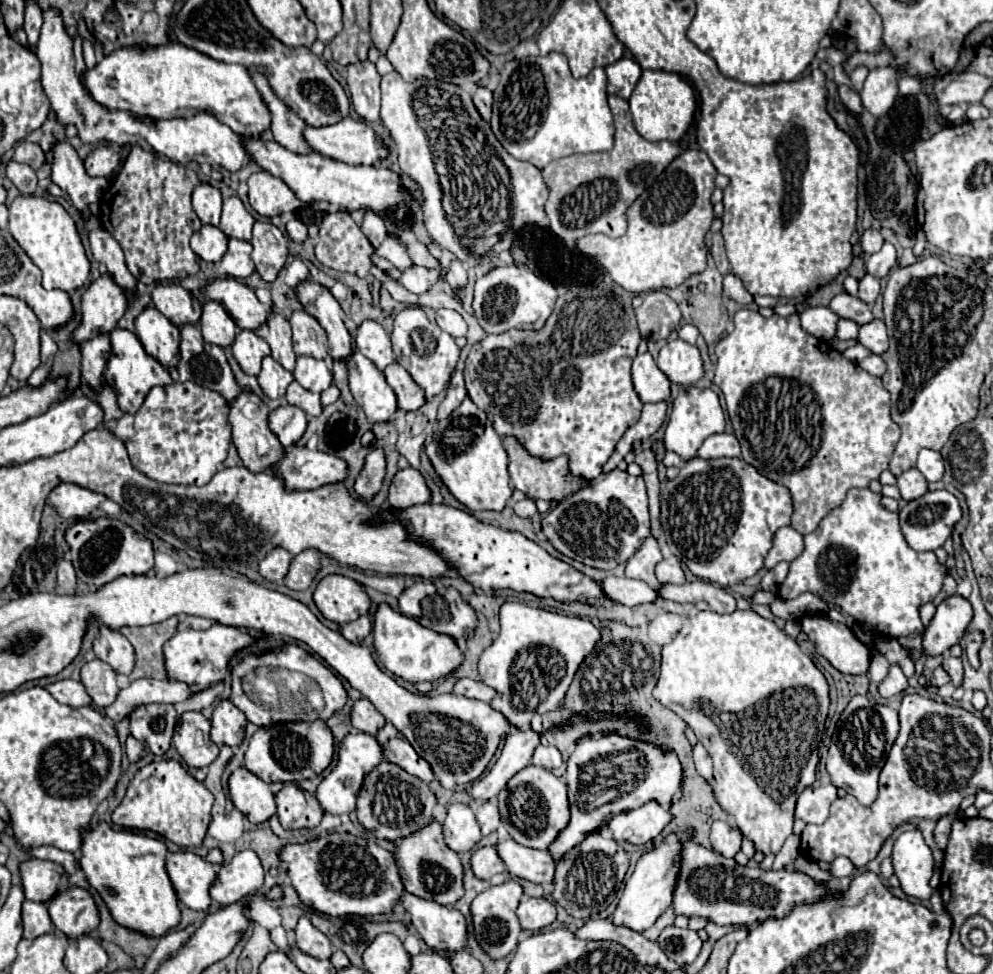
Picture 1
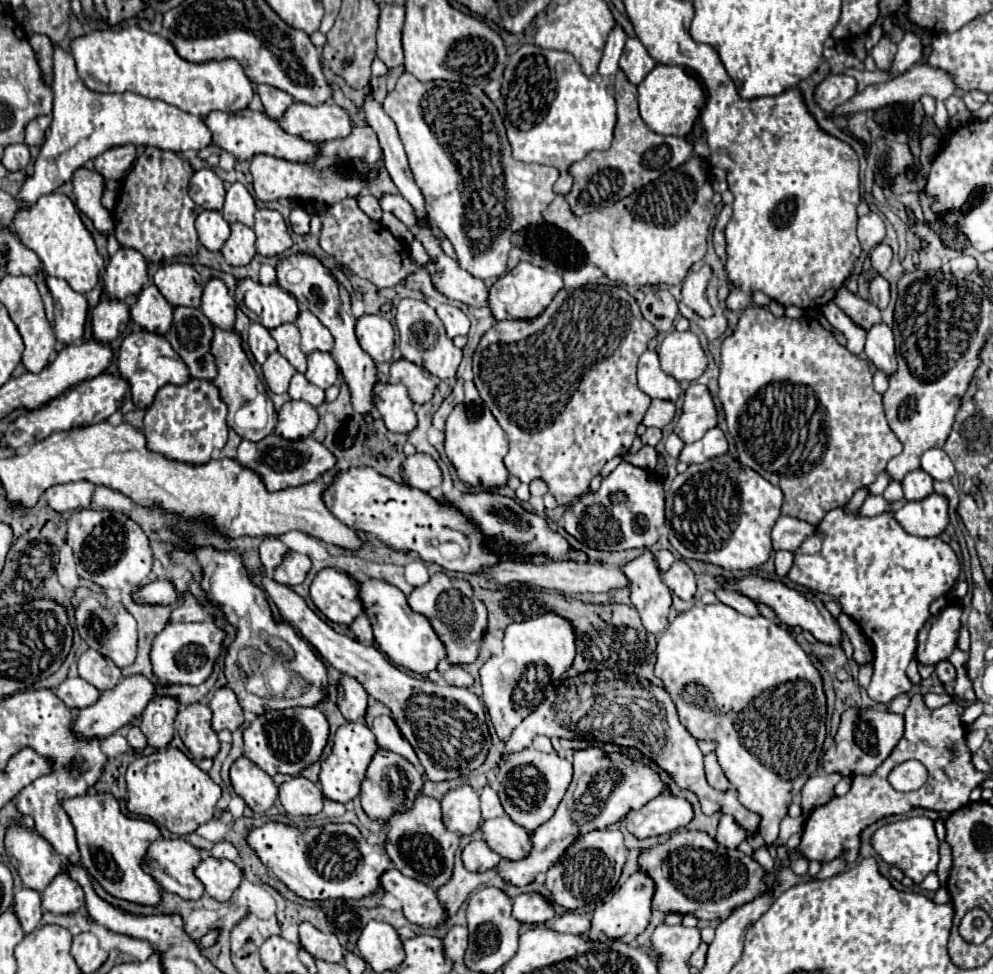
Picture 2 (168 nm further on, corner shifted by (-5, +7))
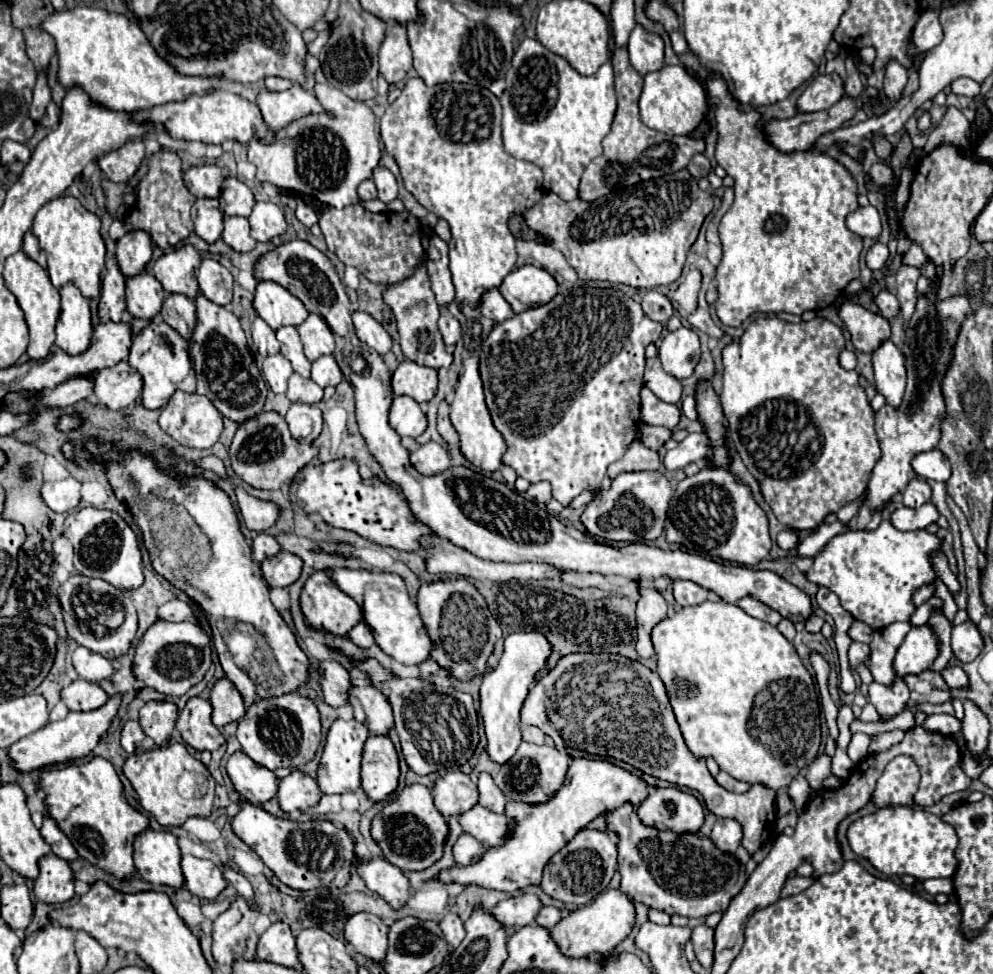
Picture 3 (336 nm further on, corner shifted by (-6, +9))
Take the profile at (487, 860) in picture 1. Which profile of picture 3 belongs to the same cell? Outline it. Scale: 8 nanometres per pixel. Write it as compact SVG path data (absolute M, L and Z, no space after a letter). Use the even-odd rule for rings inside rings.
M462 833L454 845L454 859L458 865L472 865L484 857L486 847L482 841L476 841L470 833Z

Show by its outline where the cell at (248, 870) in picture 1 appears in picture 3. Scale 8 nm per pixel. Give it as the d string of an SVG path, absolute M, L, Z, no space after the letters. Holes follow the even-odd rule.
M192 855L182 857L182 871L186 877L186 889L202 899L216 899L228 885L218 865L208 859L198 859Z

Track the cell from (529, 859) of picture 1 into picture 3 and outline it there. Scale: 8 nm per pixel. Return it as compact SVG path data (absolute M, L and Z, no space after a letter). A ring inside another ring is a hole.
M482 805L472 807L468 813L460 815L458 821L466 833L482 841L486 847L500 847L512 833L512 821L504 813L492 813Z

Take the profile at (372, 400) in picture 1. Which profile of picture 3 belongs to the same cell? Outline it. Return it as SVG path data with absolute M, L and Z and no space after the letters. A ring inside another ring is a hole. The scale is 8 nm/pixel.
M396 395L390 407L390 427L400 437L418 437L426 429L426 415L420 411L420 405L412 397Z

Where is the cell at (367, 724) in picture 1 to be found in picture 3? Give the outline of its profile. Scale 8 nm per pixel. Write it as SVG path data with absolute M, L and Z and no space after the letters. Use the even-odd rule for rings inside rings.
M322 661L320 663L320 673L322 673L322 691L324 691L324 701L330 707L342 707L348 705L348 691L352 687L352 677L350 671L334 661Z

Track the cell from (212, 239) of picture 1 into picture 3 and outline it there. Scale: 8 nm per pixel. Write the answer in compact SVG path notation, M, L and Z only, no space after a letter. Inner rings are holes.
M198 199L192 205L192 221L198 237L210 245L218 241L224 231L224 213L218 199Z

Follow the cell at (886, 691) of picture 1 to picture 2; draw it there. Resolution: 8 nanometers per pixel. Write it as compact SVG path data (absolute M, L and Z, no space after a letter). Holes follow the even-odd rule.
M843 507L829 511L817 527L817 533L809 537L801 549L795 553L789 579L797 585L827 593L835 597L843 609L873 643L875 661L873 677L867 687L867 695L877 703L889 703L893 697L909 693L911 681L905 675L909 661L915 657L917 631L931 617L929 605L933 599L945 595L957 581L961 571L955 551L943 543L939 537L915 537L901 529L891 513L881 513L877 517L861 517L857 511L845 513Z

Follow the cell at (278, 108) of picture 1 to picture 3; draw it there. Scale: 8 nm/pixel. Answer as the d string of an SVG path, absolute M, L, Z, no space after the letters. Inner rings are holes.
M268 77L268 79L264 79L264 83L266 83L266 89L272 93L280 93L280 91L286 91L292 87L292 83L282 77Z

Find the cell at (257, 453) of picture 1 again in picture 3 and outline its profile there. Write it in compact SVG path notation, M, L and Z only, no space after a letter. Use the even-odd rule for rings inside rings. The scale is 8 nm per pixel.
M202 293L196 297L196 317L198 325L196 333L192 335L192 359L198 379L196 393L206 395L226 419L236 423L254 419L264 411L268 385L254 363L254 355L248 349L246 335L238 317L230 309L210 303Z

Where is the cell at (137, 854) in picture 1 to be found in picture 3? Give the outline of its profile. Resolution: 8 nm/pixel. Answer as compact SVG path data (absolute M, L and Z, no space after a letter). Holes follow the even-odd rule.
M94 757L86 765L68 765L56 771L44 771L40 791L44 791L44 803L50 817L56 819L70 841L74 839L72 845L82 859L102 867L120 881L138 875L132 861L134 839L150 827L150 821L120 797L122 783L110 761Z

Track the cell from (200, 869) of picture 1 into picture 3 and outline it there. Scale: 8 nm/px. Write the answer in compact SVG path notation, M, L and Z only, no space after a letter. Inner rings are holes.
M148 829L134 841L134 865L142 879L152 885L166 885L172 889L184 887L182 875L182 853L178 847L178 837L170 831L154 833Z

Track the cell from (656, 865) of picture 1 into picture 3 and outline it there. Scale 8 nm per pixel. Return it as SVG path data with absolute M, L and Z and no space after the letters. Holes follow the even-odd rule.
M610 889L602 893L594 903L568 913L560 921L560 925L556 925L556 929L552 929L550 933L566 957L584 957L592 953L612 951L618 943L622 943L630 935L634 925L636 925L636 909L632 899L620 889Z

